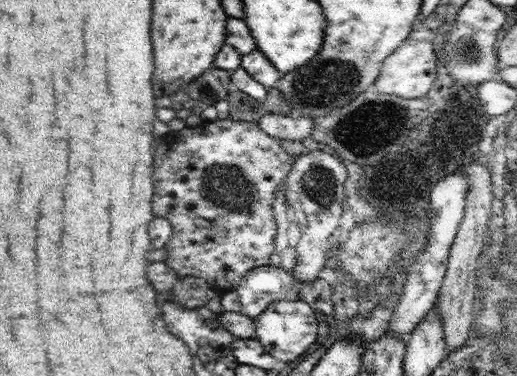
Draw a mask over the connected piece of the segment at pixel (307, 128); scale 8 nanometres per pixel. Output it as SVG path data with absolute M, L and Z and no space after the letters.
M266 113L258 122L260 129L266 132L269 136L286 139L289 141L301 141L311 135L312 120L310 117L298 117L298 119L291 115L284 116L280 113Z

